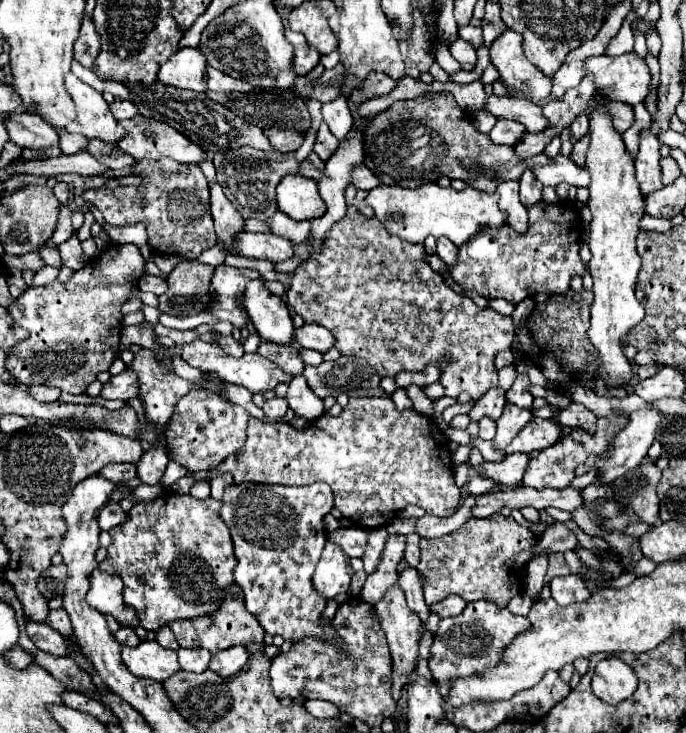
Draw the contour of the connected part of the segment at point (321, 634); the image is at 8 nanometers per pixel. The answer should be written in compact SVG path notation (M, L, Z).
M245 482L227 488L221 516L235 544L235 582L245 594L245 608L259 620L265 632L289 642L299 642L307 636L319 638L335 646L339 654L347 654L335 626L323 622L327 600L311 584L313 570L327 542L323 518L331 508L333 492L323 482L303 488Z

